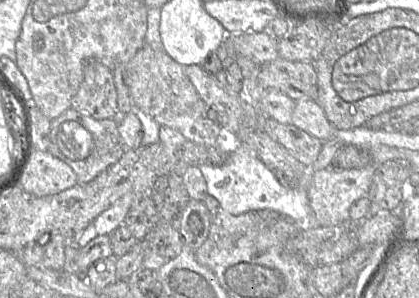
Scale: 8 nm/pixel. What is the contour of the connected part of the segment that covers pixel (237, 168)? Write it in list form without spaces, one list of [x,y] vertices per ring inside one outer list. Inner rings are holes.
[[[240,144],[228,156],[226,161],[218,166],[203,164],[199,166],[208,186],[208,194],[216,198],[222,208],[222,211],[232,215],[239,215],[253,210],[274,210],[279,213],[290,216],[300,229],[310,229],[317,227],[317,222],[312,214],[309,204],[307,190],[311,183],[312,170],[306,171],[300,186],[295,189],[284,187],[271,170],[260,160],[256,152],[248,146]]]

